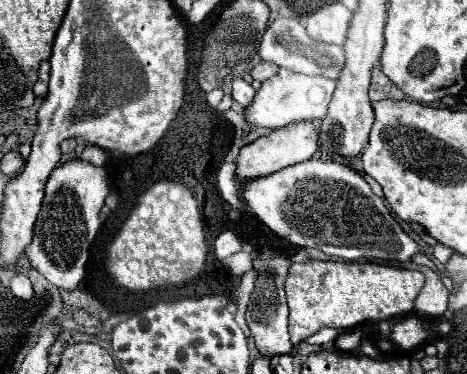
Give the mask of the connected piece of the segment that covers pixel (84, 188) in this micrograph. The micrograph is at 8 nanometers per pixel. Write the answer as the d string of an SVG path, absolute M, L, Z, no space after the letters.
M68 160L52 170L46 182L46 196L40 216L34 226L34 240L28 246L30 264L54 286L62 290L74 290L86 270L88 250L100 228L100 210L110 194L110 180L106 170L90 166L90 162Z

